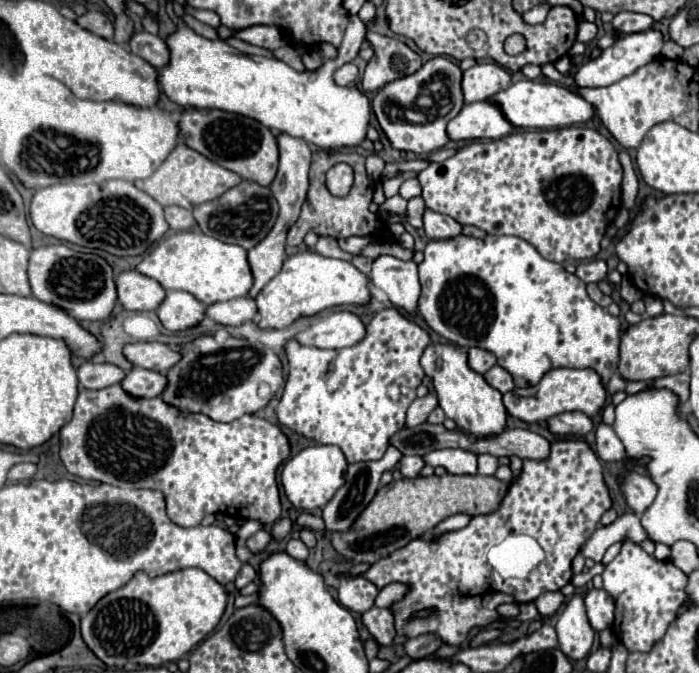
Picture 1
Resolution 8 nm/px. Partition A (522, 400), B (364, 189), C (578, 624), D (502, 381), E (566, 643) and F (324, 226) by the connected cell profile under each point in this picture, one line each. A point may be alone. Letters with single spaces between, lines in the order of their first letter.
A
B F
C E
D

